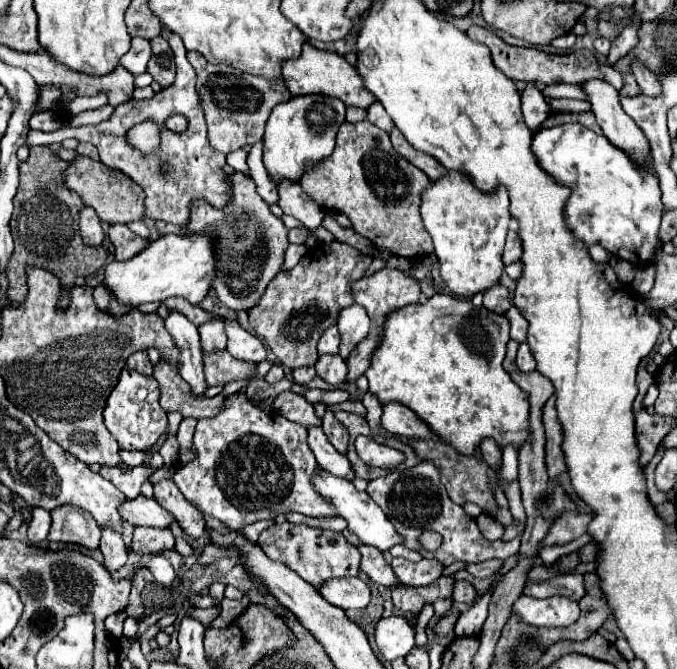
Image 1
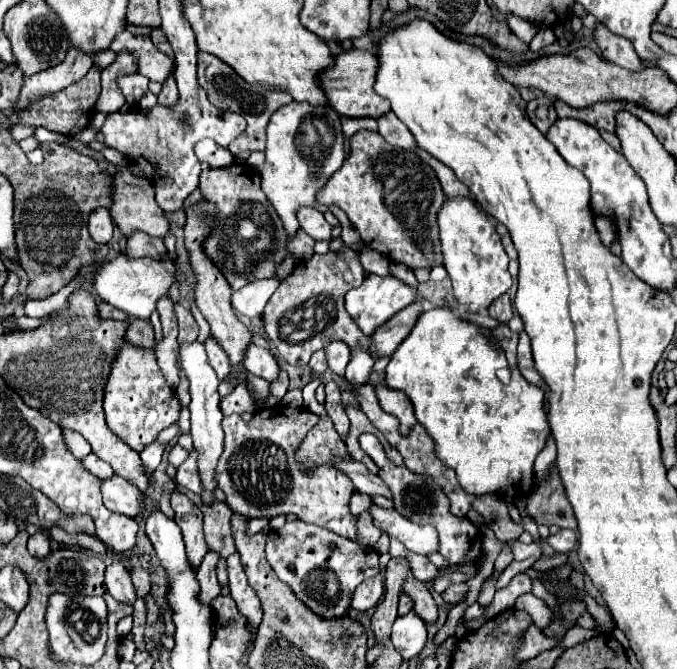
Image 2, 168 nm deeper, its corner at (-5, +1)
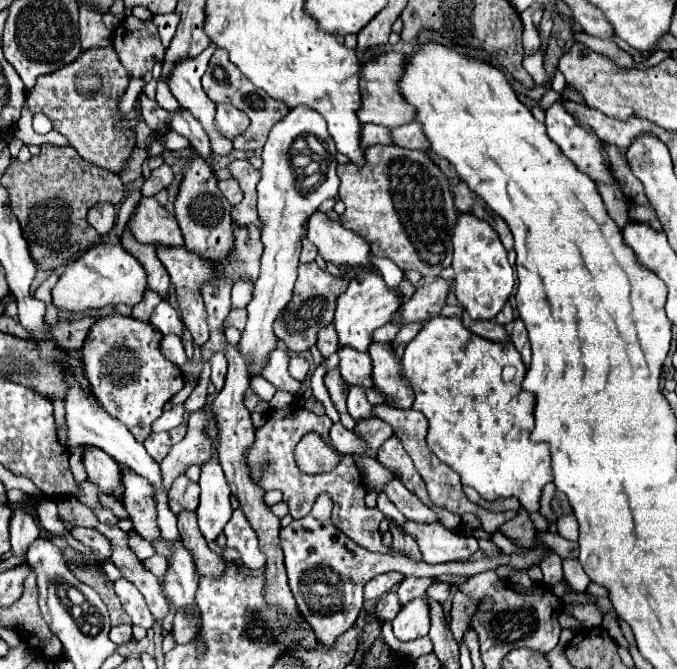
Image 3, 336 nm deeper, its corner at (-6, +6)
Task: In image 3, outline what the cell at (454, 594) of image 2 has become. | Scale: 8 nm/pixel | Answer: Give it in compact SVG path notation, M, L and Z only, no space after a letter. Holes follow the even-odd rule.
M432 583L430 587L428 587L428 593L426 593L426 597L428 599L432 599L432 601L438 601L438 603L444 603L446 599L448 599L448 595L452 593L452 585L450 583Z

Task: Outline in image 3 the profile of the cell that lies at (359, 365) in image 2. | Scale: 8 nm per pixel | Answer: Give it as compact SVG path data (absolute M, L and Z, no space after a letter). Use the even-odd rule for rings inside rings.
M354 385L350 387L350 391L348 391L348 413L356 423L374 417L372 415L372 405L366 401L366 395L364 395L362 387L354 387Z

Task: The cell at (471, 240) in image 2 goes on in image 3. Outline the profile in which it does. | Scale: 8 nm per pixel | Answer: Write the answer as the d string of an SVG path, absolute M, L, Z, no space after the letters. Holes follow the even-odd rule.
M460 213L452 243L454 243L454 261L452 261L454 293L458 297L458 303L470 313L472 319L478 321L494 319L514 289L514 271L508 263L506 249L500 243L498 233L486 221L476 219L474 215Z

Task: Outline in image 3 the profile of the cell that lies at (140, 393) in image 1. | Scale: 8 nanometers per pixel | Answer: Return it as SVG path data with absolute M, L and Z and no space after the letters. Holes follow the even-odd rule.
M108 313L90 327L82 347L84 377L88 377L92 393L112 417L130 429L138 443L150 435L162 407L184 387L182 371L160 353L160 341L162 333L148 321Z

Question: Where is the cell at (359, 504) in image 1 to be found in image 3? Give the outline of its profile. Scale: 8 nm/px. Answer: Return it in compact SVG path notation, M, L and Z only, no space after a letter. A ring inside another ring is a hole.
M408 521L402 529L414 537L414 541L420 547L422 559L432 565L468 559L478 549L478 541L474 537L464 537L458 533L452 533L452 531L444 529L444 525L440 525L440 523L426 525L426 523Z

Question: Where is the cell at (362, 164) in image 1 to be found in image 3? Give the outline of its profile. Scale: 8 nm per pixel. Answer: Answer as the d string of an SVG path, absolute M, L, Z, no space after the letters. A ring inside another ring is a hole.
M374 145L366 149L366 165L338 165L340 199L346 211L340 215L340 223L346 229L360 233L372 247L376 257L388 257L402 271L416 269L424 279L438 277L452 263L452 229L456 225L458 209L450 193L446 175L430 161L424 151L410 151L398 145Z

